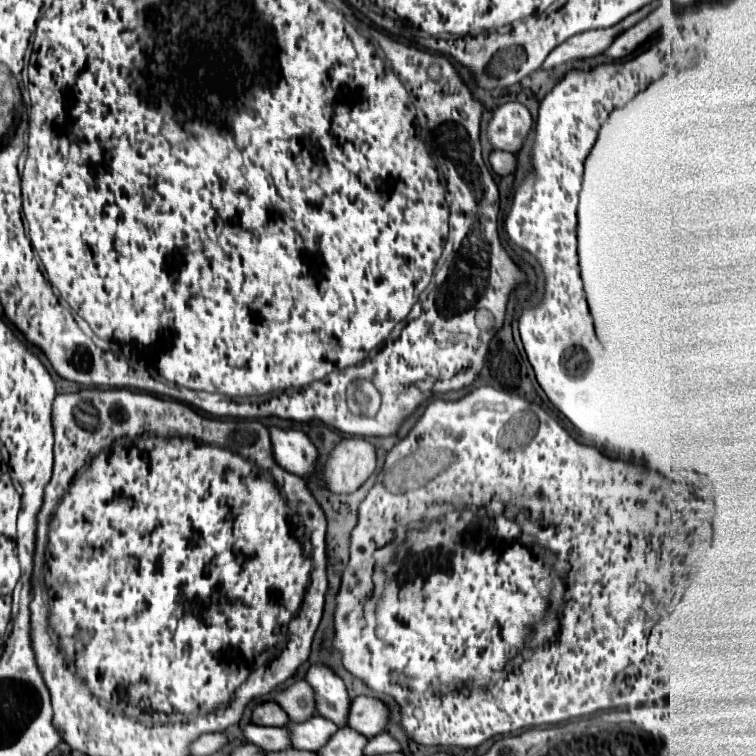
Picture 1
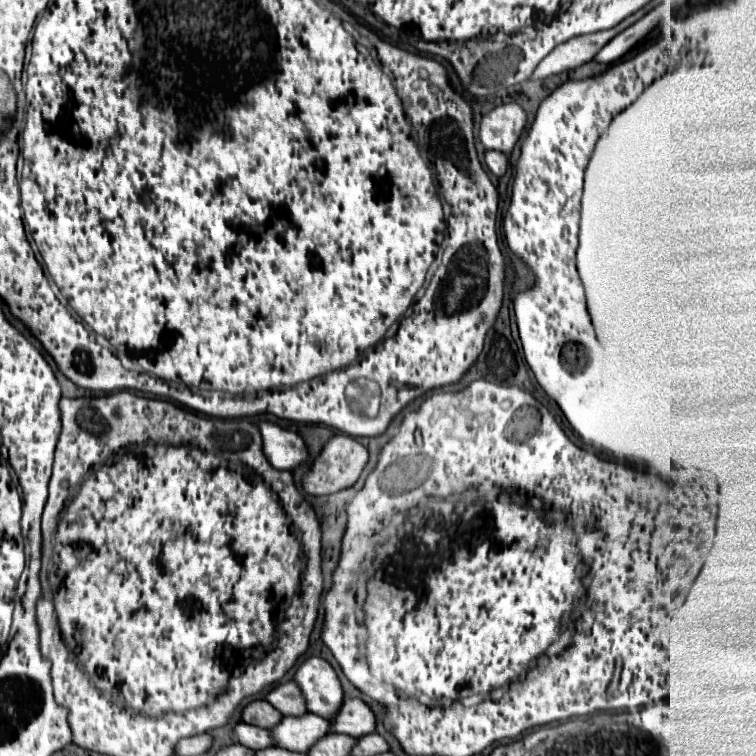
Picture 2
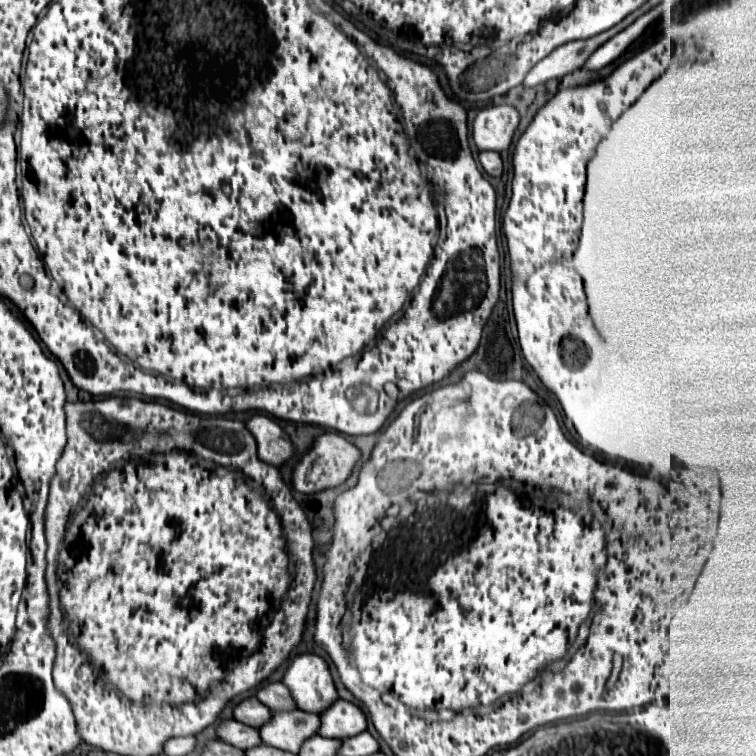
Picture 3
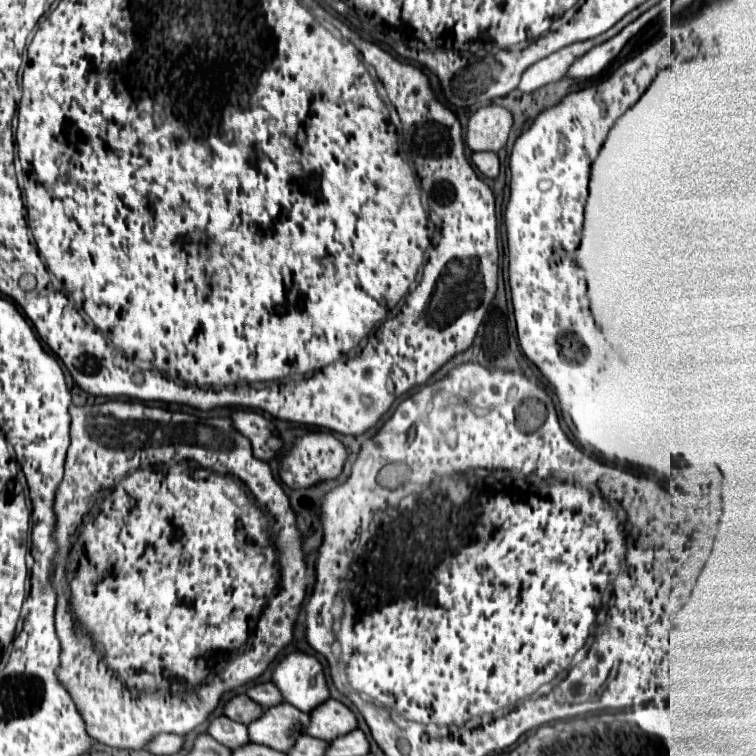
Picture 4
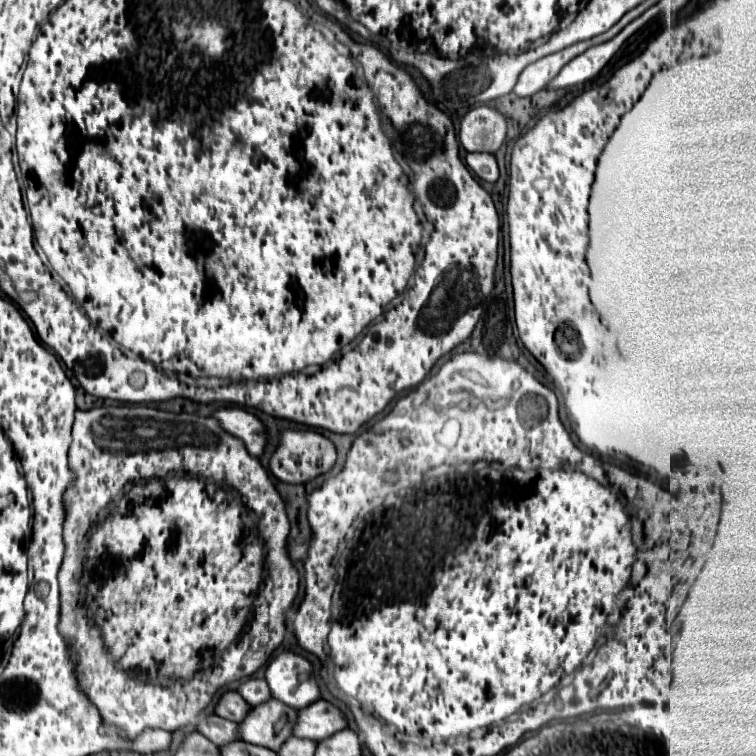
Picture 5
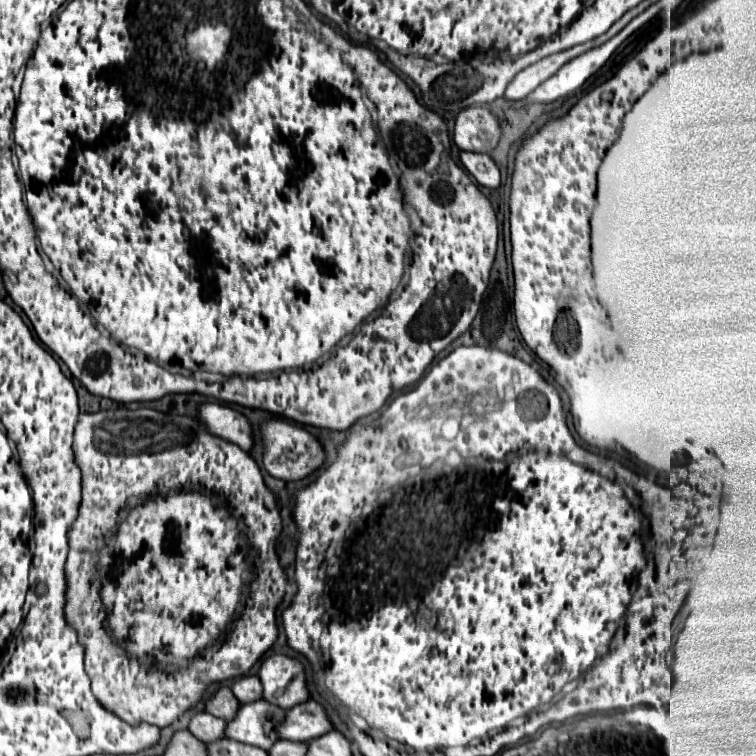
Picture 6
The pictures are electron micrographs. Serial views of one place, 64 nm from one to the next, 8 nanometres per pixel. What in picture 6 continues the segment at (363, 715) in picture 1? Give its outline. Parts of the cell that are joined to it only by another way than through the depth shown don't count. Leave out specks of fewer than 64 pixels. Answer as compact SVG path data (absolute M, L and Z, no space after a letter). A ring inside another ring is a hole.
M302 702L290 708L284 716L284 720L276 726L276 734L280 740L292 740L292 742L310 742L316 736L322 736L332 730L332 724L326 718L324 708L314 702Z

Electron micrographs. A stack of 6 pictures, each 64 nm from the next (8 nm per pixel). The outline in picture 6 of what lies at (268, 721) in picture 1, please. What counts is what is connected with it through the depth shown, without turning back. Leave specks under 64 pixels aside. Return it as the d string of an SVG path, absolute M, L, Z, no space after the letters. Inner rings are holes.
M218 688L210 700L206 700L206 706L204 710L208 710L208 714L216 716L216 718L222 718L222 720L232 720L234 714L236 714L236 708L238 708L238 700L236 696L230 692L230 688Z

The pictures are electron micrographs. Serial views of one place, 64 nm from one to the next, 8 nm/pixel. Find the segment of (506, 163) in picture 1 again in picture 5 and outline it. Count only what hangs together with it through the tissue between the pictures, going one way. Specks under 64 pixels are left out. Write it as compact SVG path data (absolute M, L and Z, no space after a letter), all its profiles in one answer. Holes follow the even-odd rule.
M466 154L468 168L484 182L496 182L498 180L498 164L492 154Z

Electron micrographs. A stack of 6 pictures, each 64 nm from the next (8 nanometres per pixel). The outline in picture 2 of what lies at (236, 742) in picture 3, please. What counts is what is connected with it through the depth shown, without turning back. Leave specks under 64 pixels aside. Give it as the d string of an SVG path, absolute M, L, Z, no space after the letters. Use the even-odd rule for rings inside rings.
M238 722L234 726L232 734L236 736L238 744L242 744L246 748L252 748L252 750L262 750L262 748L272 746L272 740L270 740L268 732L264 728L258 728L258 726L250 726L250 724Z

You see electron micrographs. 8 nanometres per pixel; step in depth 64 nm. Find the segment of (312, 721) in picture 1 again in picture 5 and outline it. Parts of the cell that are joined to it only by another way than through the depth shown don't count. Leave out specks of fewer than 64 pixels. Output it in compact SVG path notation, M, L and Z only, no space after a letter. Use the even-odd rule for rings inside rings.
M266 700L264 704L248 710L246 718L238 724L238 736L248 744L278 750L280 744L290 738L294 722L296 710L280 704L278 700Z

